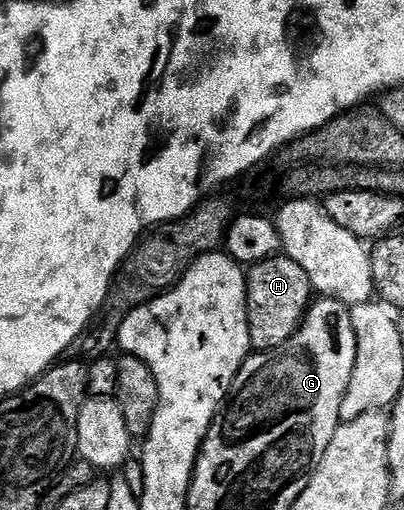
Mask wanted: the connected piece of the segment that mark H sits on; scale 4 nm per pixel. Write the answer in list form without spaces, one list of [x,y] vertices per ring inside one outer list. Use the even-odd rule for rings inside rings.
[[[287,256],[267,258],[247,271],[248,279],[248,331],[252,341],[252,350],[273,350],[300,326],[305,312],[314,301],[314,289],[311,278],[303,270],[301,264]]]

